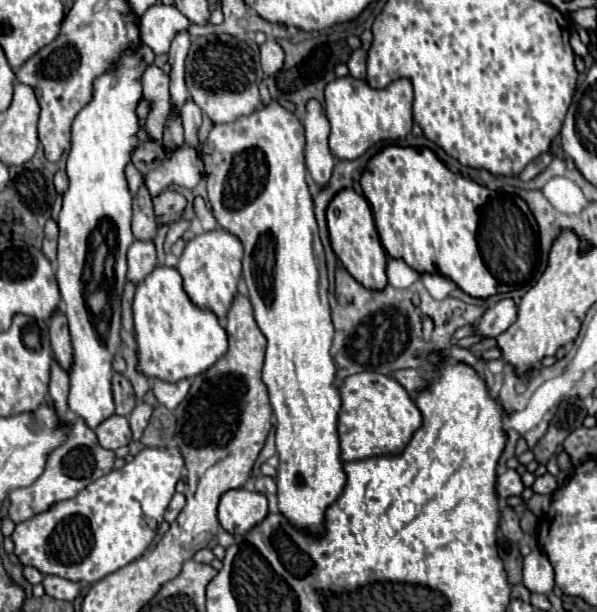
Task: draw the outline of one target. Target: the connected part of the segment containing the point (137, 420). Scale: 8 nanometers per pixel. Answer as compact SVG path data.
M138 402L136 408L132 410L132 414L130 414L130 428L132 428L132 438L134 440L140 440L144 428L148 426L152 410L154 408L150 404L146 404L146 402Z

